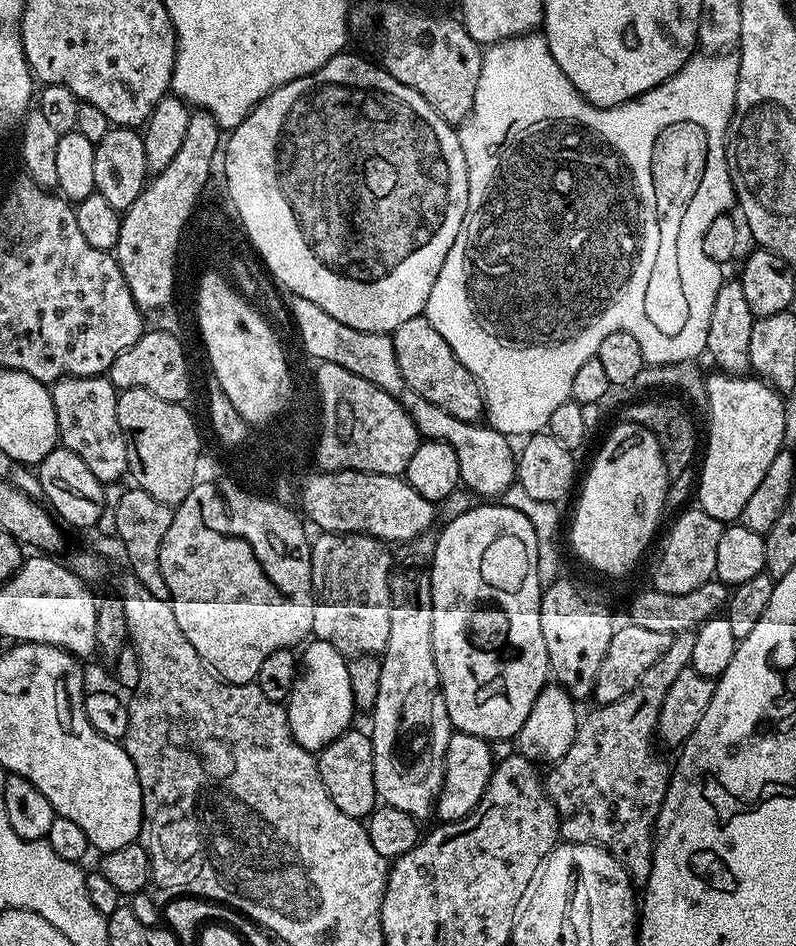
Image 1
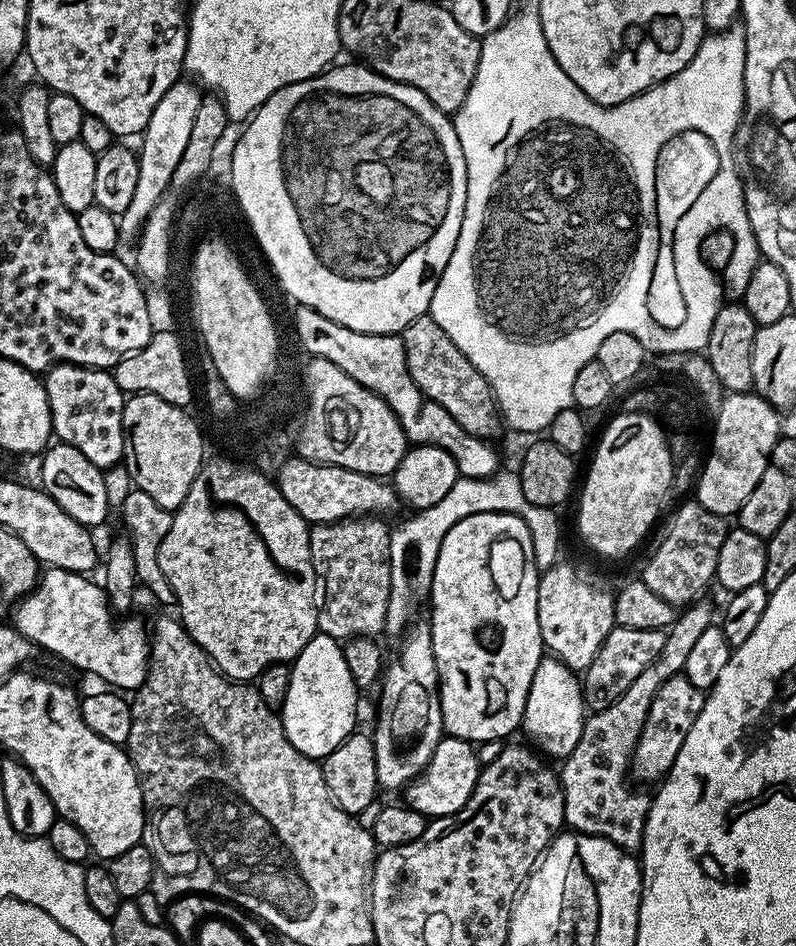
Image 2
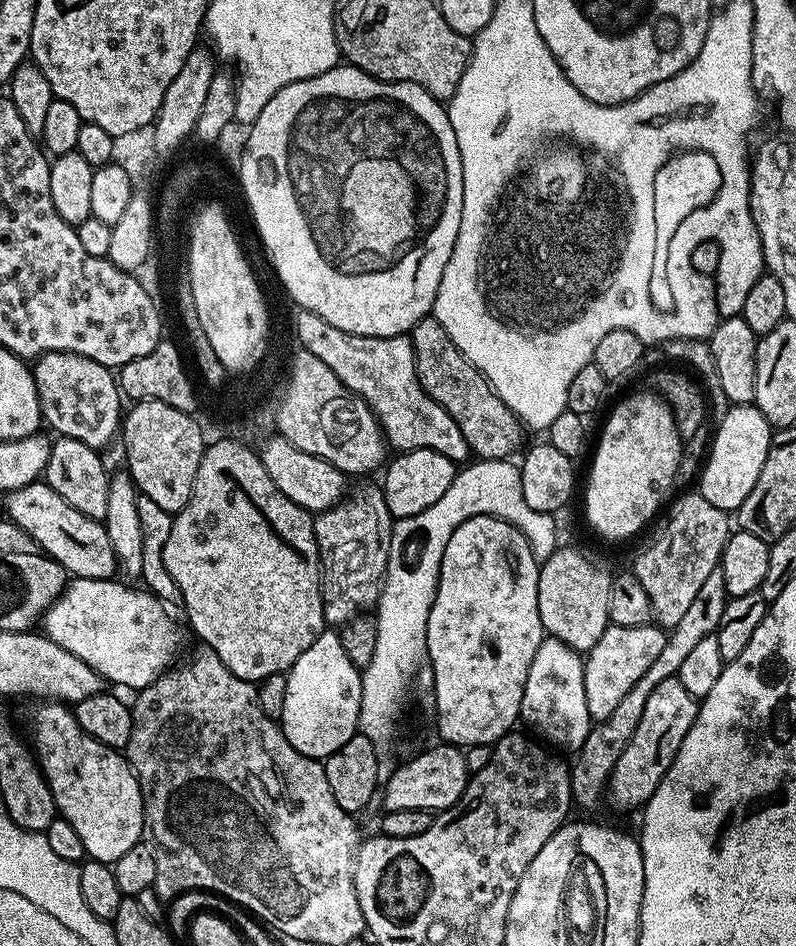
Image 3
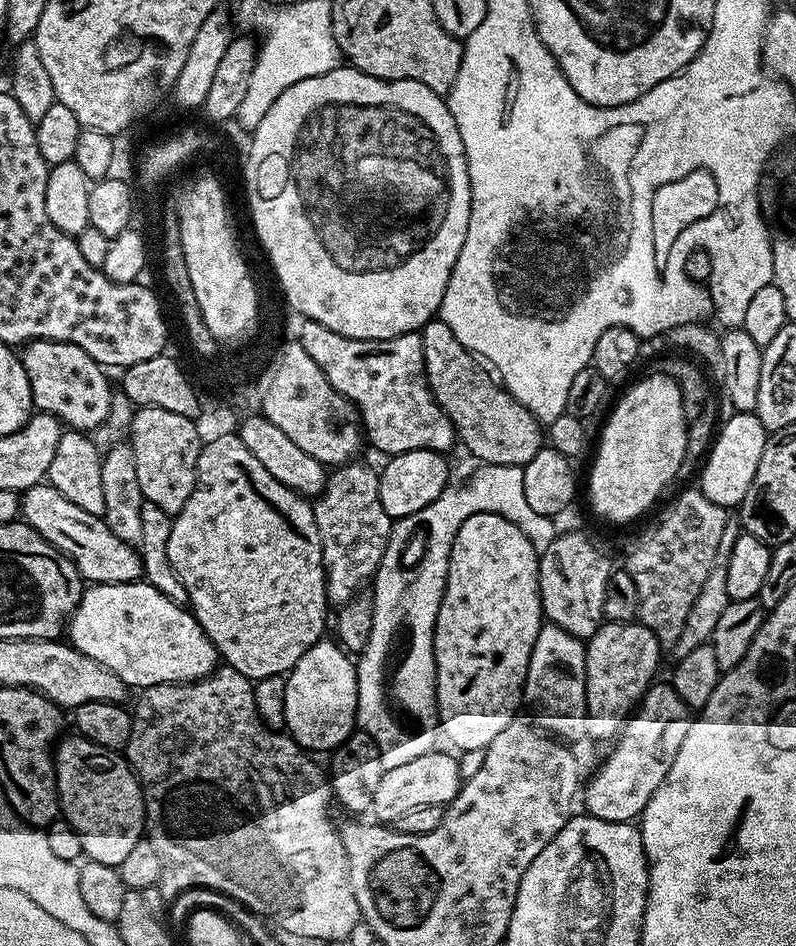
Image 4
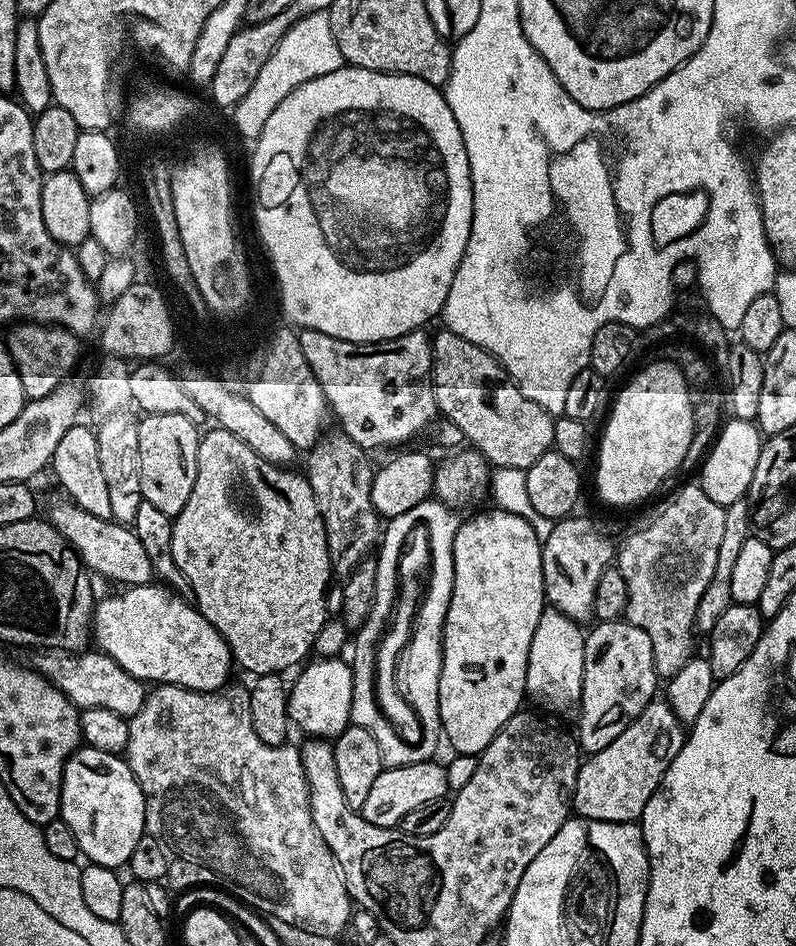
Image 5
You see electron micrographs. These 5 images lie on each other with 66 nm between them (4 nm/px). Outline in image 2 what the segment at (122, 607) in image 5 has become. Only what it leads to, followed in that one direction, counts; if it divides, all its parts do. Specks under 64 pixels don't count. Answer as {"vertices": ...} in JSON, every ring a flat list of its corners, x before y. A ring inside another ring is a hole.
{"vertices":[[45,567,43,571,40,573,40,579,36,581,35,588,32,589,31,592,28,593,27,596,24,597,23,600,19,601,15,605,14,611,10,616,10,624,11,627,15,628,16,631,21,632,26,639,31,640,33,645,37,649,45,648,48,652,53,652,56,656,61,656,62,659,65,660,68,664,73,664,76,668,81,668,84,672,93,672,94,675,97,676,100,680,105,680,105,685,111,686,116,690,128,690,124,688,129,688,129,690,135,690,142,686,142,682,144,681,144,675,148,672,148,661,150,659,150,632,146,627,144,628,144,624,139,620,138,617,134,616,135,614,129,615,127,618,121,619,124,620,121,624,112,624,112,619,114,619,113,613,110,611,107,594,104,591,103,587,99,583,96,584,89,578,87,575,78,573,78,572,67,572,66,570,62,570,61,568,49,568]]}

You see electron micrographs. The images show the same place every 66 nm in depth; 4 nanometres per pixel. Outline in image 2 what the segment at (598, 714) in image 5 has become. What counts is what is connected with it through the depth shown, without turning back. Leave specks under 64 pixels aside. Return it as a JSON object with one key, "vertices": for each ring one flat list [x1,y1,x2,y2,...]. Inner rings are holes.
{"vertices":[[613,627,612,633,602,642,594,662,582,674,585,705,592,712,600,712,606,706,618,702,626,690,630,690,630,682,658,658,664,645,665,633,661,630,630,630,629,628]]}

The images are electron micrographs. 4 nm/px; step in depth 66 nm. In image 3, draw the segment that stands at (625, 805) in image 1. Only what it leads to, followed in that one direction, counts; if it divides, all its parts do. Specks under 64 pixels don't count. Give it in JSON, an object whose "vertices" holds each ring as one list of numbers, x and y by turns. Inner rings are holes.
{"vertices":[[718,570,712,572,710,578,706,578,706,582,702,582,702,586,694,598,694,603,686,609,685,616,665,635,662,651,650,666,650,670,646,670,646,674,642,674,642,678,638,678,638,682,634,682,634,690,630,690,630,694,626,694,626,698,622,698,622,702,618,702,618,707,614,709,614,714,610,714,610,718,593,723,583,748,579,749,577,756,580,757,577,758,576,765,573,763,570,768,572,799,579,807,581,804,584,808,592,808,599,800,602,800,608,787,608,779,622,750,626,750,634,730,638,730,642,710,646,710,646,698,650,698,650,694,654,690,654,686,658,686,658,682,666,682,666,678,679,673,682,661,696,649,698,642,702,642,702,638,715,633,718,622,722,622,722,610,726,610,729,599,722,574]]}

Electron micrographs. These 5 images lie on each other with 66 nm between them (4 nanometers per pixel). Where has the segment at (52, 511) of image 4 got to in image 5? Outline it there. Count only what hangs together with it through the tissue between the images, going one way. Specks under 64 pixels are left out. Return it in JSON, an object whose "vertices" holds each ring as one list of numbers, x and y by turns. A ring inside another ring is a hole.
{"vertices":[[67,498,61,500,61,504,56,504,52,508,50,523,75,548,76,554,85,568,91,570,97,577,100,575,105,576,108,580,117,580,120,586,153,583,154,573,150,554,146,554,146,546,142,546,142,542,138,542,135,531,131,527,117,523,113,519,98,518,94,514,82,510]]}

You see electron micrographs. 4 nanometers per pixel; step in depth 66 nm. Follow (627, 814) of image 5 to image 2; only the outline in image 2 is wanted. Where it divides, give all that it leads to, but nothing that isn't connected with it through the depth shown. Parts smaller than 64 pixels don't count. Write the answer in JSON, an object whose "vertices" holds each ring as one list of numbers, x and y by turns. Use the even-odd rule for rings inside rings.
{"vertices":[[682,674,662,682,662,690,658,690,654,702,650,702,650,714,646,714,636,753,630,761,630,772,635,779,637,776,640,780,663,781,670,766,674,766,674,758,678,758,678,750,682,750,682,742,686,742,686,734,690,734,690,726,694,726,705,699,705,689,694,686,694,682]]}

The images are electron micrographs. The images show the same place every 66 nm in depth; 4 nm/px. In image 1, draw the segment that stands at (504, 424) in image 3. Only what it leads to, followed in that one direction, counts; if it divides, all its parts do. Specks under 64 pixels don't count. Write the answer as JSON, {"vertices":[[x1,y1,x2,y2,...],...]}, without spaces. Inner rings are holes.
{"vertices":[[421,314,410,318,410,322,402,322,390,333,394,342,394,354,398,360,398,370,402,372,402,378,406,386,412,392,416,392,426,402,446,410,459,420,479,421,485,415,486,405,484,402,484,393,480,390,480,385,458,362,458,358,450,350,450,342,430,326,427,316]]}

